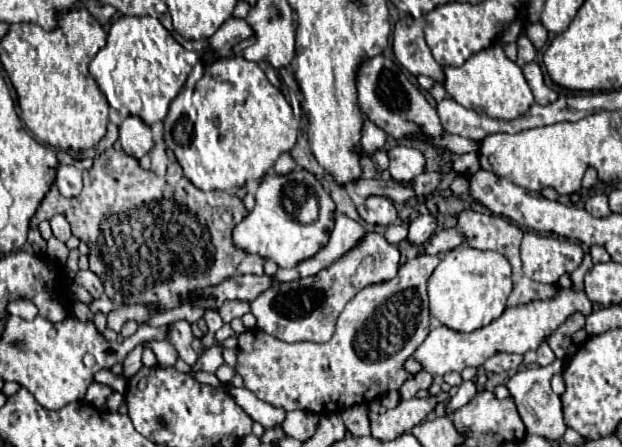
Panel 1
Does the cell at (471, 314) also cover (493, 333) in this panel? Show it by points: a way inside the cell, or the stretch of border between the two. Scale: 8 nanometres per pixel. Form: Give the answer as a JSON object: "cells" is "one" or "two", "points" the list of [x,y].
{"cells":"two","points":[[434,323],[443,324],[456,332],[470,333],[478,330],[478,328],[488,326],[490,322],[499,318],[507,307]]}

